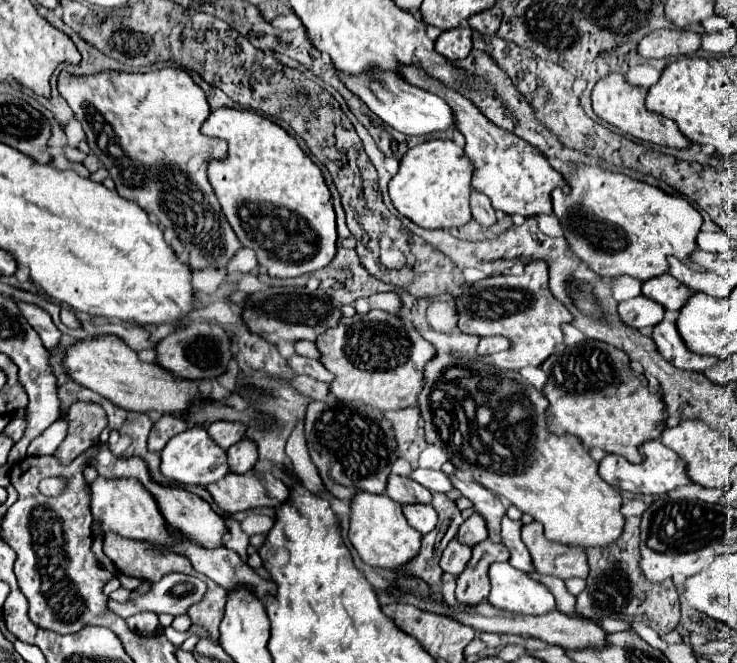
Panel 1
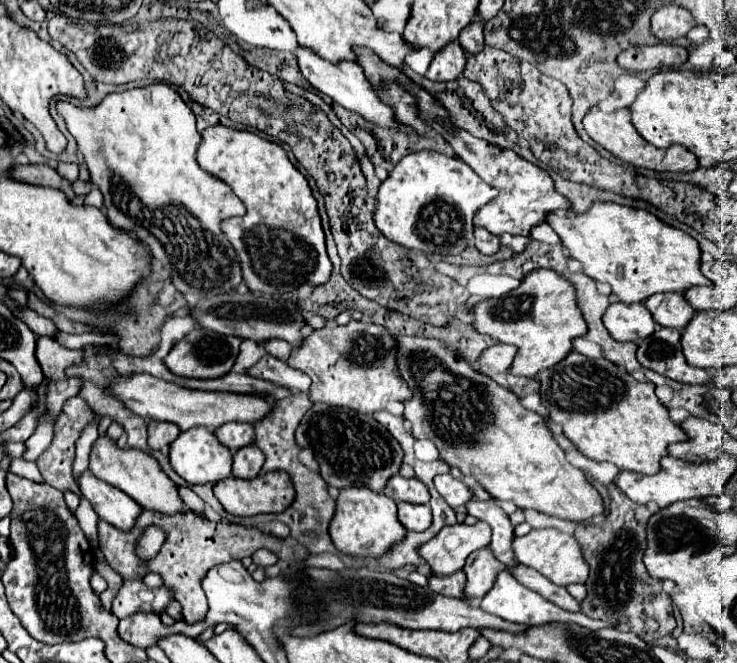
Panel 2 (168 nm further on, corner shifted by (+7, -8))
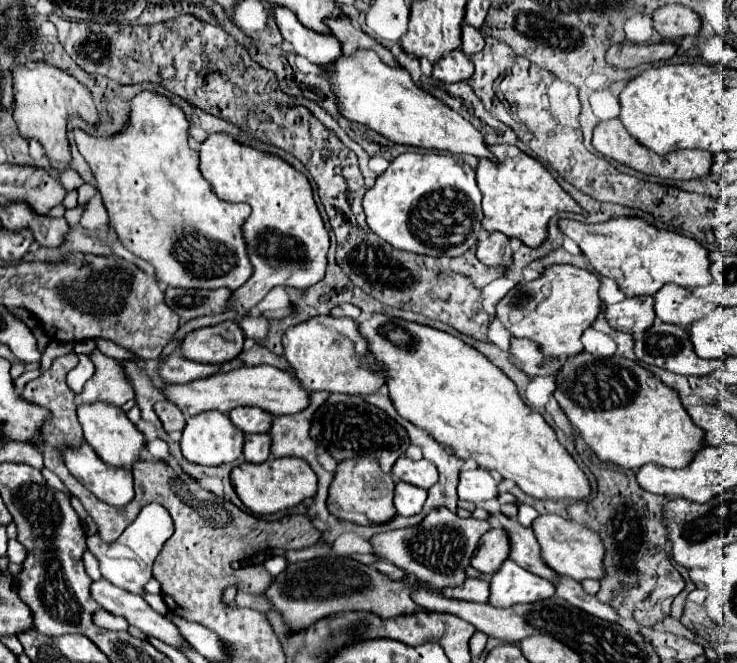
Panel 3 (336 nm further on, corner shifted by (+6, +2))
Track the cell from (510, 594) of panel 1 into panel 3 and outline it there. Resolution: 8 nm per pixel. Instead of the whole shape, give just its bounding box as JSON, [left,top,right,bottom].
[490,560,556,608]

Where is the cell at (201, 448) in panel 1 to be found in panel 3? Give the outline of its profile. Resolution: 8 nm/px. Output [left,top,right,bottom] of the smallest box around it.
[182,412,244,466]

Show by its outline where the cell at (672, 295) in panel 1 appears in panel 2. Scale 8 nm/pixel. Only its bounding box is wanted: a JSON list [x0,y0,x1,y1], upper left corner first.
[643,292,695,330]

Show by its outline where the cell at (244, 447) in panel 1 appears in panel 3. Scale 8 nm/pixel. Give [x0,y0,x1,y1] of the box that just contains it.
[244,434,272,462]

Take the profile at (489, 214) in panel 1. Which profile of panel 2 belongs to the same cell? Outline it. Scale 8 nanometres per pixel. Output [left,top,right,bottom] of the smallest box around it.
[475,228,499,254]

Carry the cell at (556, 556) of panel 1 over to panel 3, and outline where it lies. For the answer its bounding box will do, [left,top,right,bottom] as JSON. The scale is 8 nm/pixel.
[532,514,606,582]

